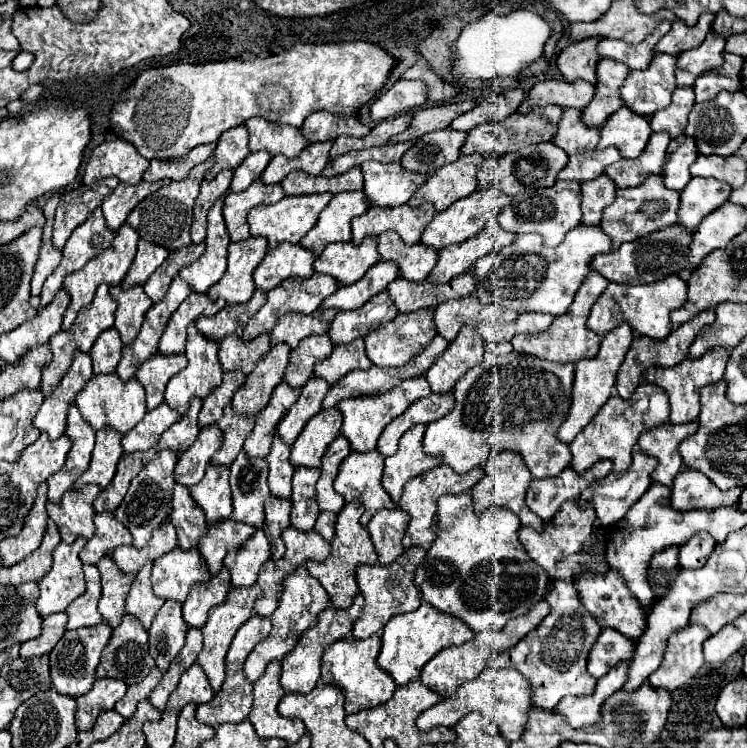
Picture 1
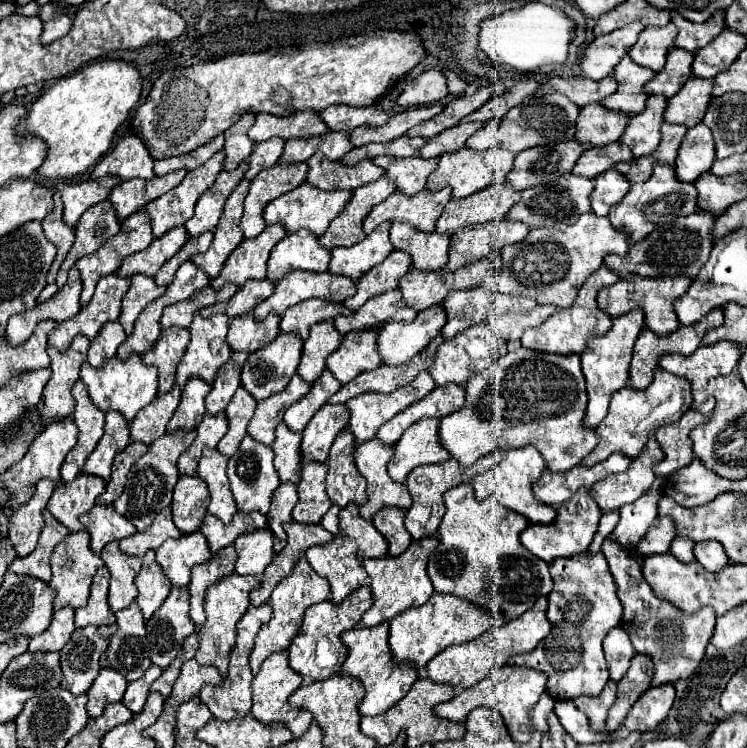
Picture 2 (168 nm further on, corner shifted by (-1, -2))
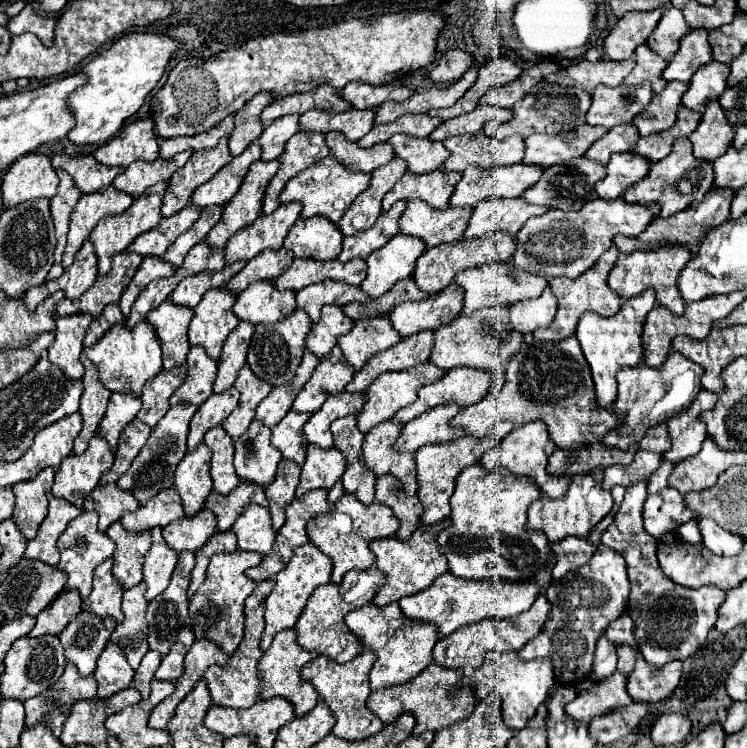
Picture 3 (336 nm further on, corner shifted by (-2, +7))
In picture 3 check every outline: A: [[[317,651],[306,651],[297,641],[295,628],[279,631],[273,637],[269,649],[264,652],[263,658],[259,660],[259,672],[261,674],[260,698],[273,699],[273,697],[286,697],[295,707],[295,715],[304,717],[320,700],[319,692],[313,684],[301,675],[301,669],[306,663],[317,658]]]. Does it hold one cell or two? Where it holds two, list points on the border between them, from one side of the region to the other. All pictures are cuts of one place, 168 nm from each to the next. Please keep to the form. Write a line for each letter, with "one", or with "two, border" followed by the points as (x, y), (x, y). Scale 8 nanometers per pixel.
A: one

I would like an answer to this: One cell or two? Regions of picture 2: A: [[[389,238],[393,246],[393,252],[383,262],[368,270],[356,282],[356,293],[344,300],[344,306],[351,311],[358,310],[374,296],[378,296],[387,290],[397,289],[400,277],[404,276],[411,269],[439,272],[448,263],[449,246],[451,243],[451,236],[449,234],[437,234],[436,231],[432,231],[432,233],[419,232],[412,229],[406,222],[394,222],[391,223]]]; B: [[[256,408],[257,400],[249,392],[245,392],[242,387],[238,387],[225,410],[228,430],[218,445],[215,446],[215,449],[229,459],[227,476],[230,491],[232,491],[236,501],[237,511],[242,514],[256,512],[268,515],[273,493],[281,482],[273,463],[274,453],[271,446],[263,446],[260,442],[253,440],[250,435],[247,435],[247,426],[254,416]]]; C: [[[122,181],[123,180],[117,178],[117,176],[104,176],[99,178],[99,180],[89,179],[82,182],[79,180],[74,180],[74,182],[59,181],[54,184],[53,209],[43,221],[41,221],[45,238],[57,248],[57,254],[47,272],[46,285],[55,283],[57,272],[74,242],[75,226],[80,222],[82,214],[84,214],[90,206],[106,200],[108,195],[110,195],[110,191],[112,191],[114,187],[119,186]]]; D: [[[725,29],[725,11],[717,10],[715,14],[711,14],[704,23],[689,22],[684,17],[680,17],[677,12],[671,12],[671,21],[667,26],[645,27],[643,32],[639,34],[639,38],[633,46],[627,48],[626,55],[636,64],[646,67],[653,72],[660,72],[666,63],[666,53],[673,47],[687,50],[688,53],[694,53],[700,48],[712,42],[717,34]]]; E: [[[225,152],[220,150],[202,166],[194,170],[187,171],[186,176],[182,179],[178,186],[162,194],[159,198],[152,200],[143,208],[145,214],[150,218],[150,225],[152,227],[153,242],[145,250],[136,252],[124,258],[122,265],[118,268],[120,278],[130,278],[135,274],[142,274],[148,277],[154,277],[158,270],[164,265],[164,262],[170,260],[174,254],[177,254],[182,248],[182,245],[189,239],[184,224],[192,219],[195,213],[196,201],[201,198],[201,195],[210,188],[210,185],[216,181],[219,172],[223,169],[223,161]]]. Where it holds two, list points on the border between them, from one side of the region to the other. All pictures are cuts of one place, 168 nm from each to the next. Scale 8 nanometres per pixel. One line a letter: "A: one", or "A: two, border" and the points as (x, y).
A: two, border (393, 249), (402, 250), (408, 255), (411, 260), (411, 268)
B: two, border (246, 434), (239, 443), (239, 448), (229, 459)
C: two, border (55, 191), (59, 194), (62, 203), (62, 221), (74, 229)
D: two, border (670, 21), (676, 27), (676, 35), (672, 40), (673, 46)
E: two, border (183, 227), (179, 226), (170, 229), (162, 236), (153, 239)

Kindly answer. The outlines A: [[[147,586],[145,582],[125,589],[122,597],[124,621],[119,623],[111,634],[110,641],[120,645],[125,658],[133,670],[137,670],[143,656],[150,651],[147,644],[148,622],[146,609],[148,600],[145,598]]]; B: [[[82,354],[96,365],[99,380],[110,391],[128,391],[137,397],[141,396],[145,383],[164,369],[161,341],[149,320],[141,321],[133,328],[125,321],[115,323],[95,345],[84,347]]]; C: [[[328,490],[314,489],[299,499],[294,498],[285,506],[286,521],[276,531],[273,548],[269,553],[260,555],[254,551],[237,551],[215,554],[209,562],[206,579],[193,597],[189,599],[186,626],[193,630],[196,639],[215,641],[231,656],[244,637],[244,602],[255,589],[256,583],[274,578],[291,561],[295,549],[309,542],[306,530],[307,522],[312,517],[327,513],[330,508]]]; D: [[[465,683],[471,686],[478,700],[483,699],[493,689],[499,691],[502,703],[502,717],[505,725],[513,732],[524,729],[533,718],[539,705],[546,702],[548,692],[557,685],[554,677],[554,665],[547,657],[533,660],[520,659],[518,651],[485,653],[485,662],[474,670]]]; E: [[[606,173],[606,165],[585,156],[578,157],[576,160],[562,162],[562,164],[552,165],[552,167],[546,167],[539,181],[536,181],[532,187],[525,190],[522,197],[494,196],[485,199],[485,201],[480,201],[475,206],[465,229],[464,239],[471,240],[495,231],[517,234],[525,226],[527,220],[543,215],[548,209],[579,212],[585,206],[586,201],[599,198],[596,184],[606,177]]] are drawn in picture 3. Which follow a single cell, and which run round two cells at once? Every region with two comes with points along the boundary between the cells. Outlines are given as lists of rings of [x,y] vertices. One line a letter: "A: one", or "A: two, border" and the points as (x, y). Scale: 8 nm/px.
A: one
B: one
C: two, border (262, 556), (255, 566), (250, 566), (244, 572), (256, 582)
D: one
E: two, border (521, 198), (533, 204), (546, 205), (549, 208)

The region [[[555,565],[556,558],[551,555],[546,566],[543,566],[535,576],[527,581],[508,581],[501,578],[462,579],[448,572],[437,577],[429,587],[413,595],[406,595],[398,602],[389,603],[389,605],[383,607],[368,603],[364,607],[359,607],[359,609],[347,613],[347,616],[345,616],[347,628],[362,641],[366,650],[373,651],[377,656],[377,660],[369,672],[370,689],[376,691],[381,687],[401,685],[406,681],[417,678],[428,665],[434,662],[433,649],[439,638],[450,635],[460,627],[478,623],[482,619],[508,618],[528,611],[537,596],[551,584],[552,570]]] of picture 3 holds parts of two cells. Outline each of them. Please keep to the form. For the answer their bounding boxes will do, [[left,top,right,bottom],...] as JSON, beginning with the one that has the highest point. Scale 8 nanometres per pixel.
[[398,555,556,638],[345,602,439,691]]

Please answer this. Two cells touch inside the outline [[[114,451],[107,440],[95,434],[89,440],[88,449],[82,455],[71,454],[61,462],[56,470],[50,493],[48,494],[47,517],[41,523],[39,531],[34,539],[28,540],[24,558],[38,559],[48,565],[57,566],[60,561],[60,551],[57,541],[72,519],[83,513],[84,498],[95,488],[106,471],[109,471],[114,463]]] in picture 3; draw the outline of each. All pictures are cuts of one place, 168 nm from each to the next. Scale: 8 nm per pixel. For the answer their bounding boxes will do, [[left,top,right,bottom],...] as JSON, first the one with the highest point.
[[50,434,114,508],[24,493,84,566]]

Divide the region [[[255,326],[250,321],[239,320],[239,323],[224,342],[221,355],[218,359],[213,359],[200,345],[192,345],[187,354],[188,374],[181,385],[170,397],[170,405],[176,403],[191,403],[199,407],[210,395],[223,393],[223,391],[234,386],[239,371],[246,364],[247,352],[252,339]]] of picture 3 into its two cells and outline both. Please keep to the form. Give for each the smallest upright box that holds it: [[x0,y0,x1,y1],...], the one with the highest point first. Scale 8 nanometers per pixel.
[[213,320,255,393],[170,345,218,408]]

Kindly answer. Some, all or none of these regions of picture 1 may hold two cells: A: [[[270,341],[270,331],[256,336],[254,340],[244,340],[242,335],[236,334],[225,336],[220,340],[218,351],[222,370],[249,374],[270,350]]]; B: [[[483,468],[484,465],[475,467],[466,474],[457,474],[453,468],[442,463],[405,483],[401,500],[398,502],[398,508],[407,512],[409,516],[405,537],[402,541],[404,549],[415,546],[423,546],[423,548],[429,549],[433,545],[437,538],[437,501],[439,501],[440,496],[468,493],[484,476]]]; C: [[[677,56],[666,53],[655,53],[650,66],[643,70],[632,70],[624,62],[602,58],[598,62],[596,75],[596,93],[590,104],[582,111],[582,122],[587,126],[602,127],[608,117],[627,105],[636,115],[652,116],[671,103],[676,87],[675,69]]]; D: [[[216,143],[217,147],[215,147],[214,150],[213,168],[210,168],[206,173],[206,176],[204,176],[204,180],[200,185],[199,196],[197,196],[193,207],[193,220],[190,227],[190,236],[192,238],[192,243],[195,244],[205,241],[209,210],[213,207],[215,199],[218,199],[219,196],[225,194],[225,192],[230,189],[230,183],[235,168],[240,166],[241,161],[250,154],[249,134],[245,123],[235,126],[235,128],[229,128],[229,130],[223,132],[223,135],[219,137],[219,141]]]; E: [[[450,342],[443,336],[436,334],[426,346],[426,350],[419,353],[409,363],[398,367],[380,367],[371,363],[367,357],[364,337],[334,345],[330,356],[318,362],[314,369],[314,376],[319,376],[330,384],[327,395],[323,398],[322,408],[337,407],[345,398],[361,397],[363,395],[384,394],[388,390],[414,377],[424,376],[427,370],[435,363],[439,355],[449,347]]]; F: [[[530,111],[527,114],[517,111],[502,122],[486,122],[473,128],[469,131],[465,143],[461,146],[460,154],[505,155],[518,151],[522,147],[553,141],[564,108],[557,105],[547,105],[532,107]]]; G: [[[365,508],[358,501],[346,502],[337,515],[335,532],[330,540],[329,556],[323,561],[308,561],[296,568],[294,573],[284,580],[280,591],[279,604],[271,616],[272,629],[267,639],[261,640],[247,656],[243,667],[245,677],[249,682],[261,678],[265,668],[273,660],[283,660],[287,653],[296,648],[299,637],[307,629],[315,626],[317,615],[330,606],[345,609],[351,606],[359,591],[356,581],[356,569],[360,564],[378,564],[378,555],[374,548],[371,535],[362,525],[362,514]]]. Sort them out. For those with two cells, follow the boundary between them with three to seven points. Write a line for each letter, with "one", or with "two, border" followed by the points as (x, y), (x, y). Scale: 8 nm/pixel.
A: one
B: one
C: two, border (632, 70), (619, 88), (619, 94), (624, 104)
D: two, border (233, 171), (228, 168), (221, 169), (212, 178), (204, 179)
E: two, border (373, 365), (369, 368), (352, 369), (330, 385)
F: one
G: two, border (304, 565), (308, 573), (325, 590), (331, 605)

